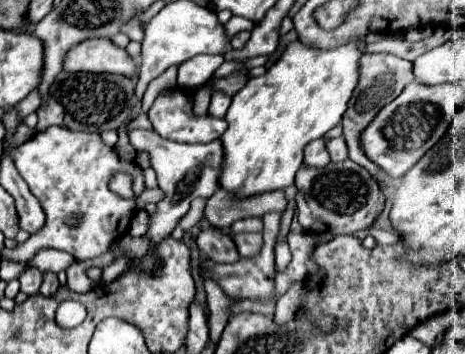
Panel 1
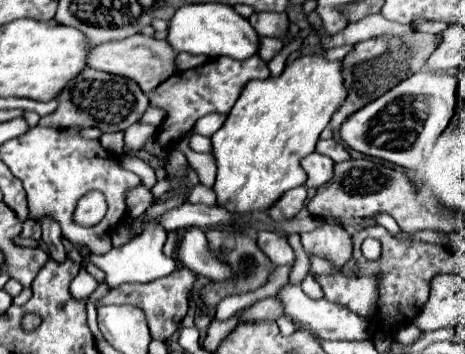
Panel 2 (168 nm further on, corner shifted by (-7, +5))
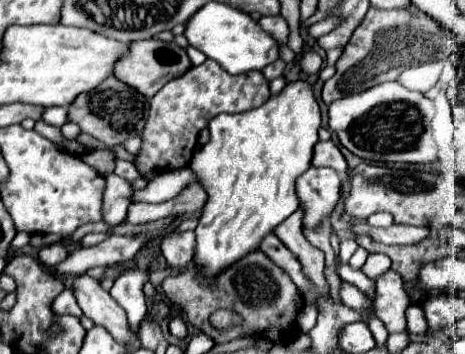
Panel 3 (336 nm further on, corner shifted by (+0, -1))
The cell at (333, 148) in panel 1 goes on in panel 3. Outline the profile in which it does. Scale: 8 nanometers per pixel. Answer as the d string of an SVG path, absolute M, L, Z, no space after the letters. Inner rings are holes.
M317 142L315 154L313 154L313 166L329 166L337 170L339 174L347 172L347 162L341 154L341 150L333 142Z

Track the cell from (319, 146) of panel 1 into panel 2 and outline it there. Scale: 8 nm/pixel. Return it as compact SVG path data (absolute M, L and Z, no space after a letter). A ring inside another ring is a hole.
M318 152L308 154L308 156L302 160L302 168L304 168L304 172L308 174L306 186L318 188L320 184L328 182L328 180L332 178L332 166L334 166L334 162L332 162L328 156L318 154Z

